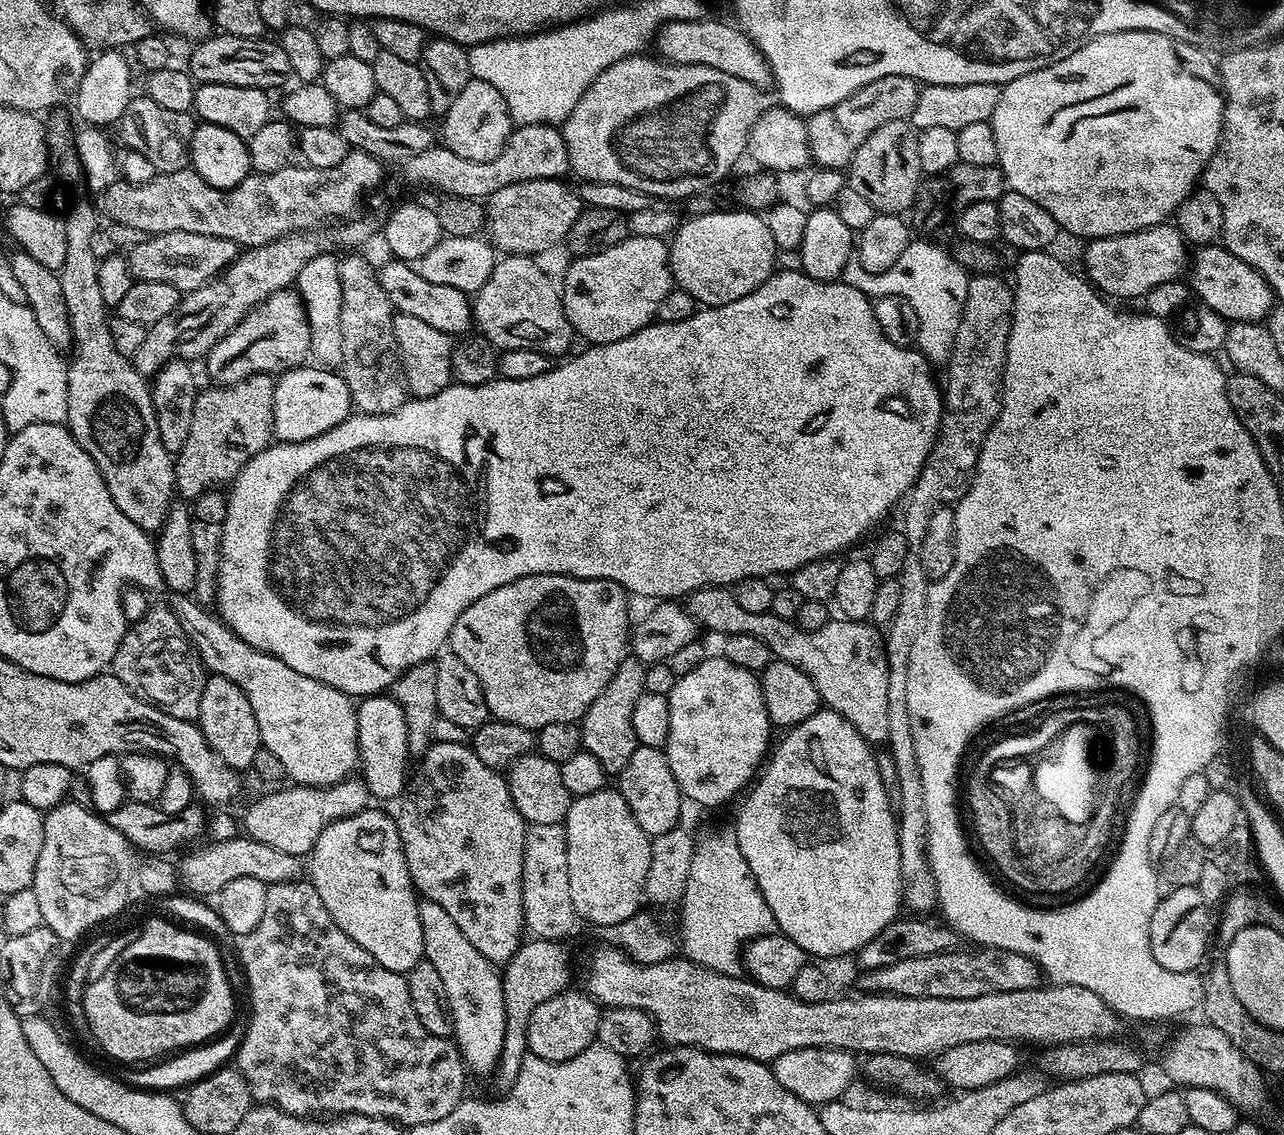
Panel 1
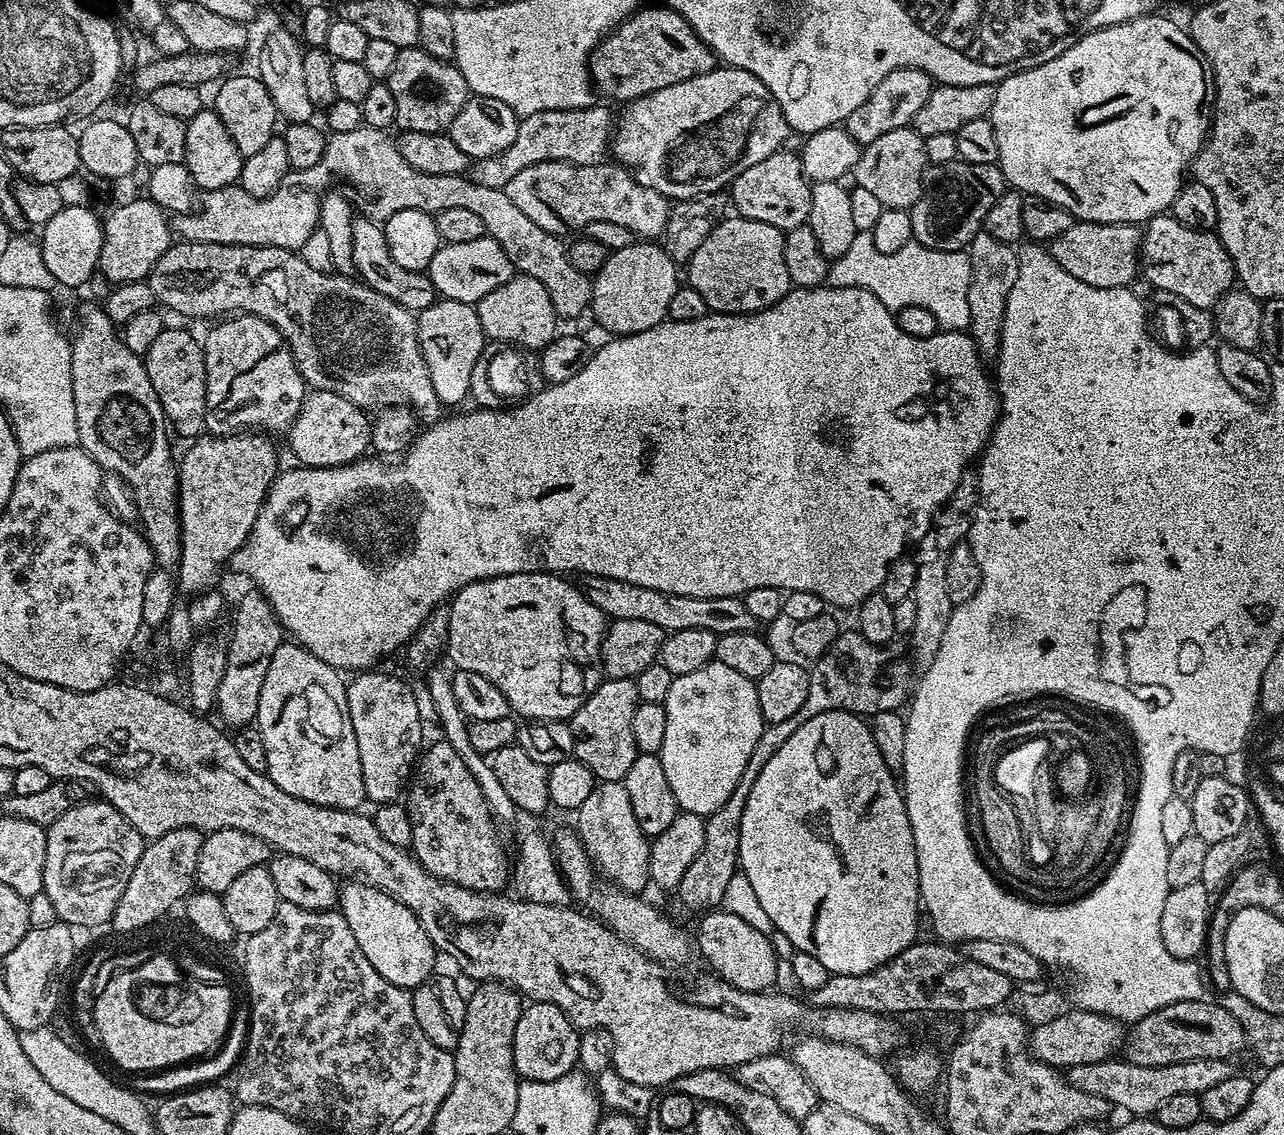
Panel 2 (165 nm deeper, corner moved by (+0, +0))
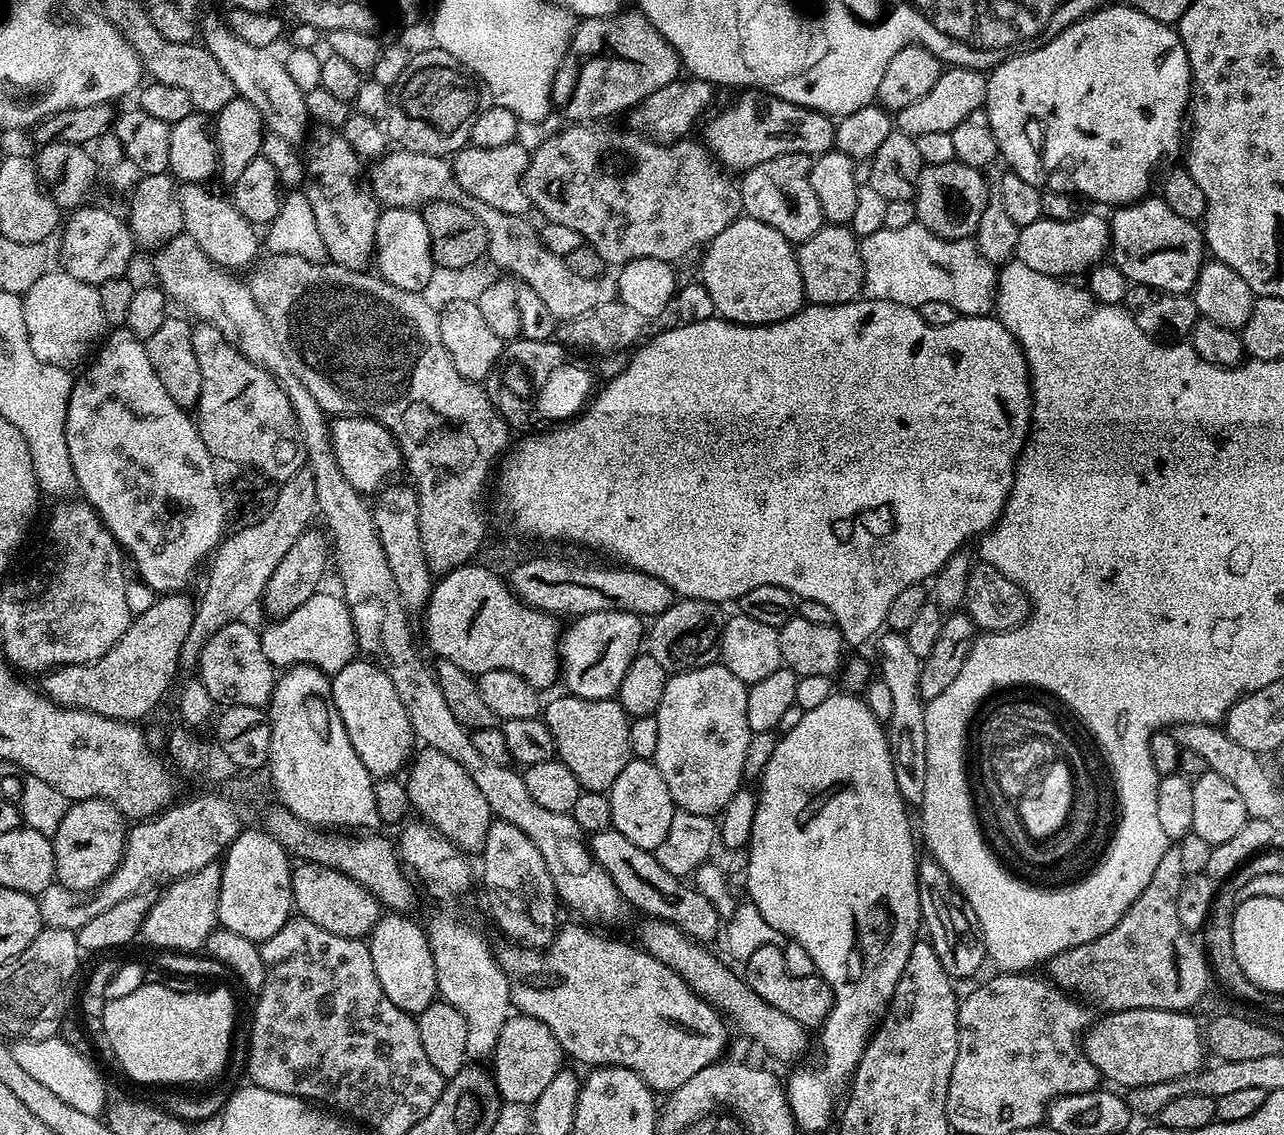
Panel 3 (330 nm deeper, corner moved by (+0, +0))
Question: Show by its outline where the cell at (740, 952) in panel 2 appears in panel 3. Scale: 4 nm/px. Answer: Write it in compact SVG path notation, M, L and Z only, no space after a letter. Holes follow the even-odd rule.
M613 827L591 833L590 851L602 870L610 874L624 901L635 911L637 908L644 912L640 914L645 917L669 921L697 942L709 942L715 936L717 939L722 928L722 917L716 912L715 906L691 883L679 876L672 876L670 870L662 870L655 852L647 852L642 850L642 846L634 846L630 838L625 838Z

